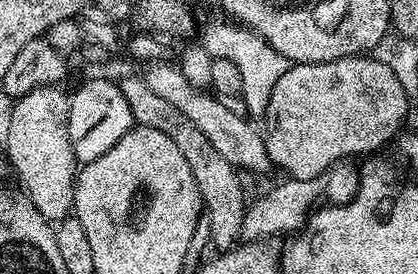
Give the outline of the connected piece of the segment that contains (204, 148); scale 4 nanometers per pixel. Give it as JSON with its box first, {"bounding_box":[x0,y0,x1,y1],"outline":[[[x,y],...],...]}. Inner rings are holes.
{"bounding_box":[118,76,243,251],"outline":[[[142,76],[127,77],[118,82],[118,87],[125,95],[125,103],[129,103],[129,111],[133,115],[135,125],[144,125],[150,129],[161,131],[181,147],[181,155],[185,155],[185,163],[189,163],[189,171],[193,171],[193,179],[197,183],[199,200],[202,212],[209,219],[209,231],[211,232],[210,244],[216,245],[216,250],[226,251],[236,244],[240,238],[239,231],[243,222],[243,185],[239,182],[240,175],[237,169],[228,160],[223,159],[217,153],[216,148],[205,139],[177,107],[172,107],[168,101],[161,99],[149,87],[145,87]]]}

